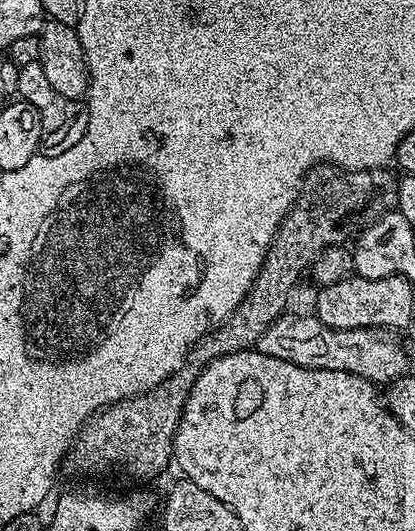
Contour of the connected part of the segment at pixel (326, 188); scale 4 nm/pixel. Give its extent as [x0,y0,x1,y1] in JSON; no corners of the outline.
[65,164,399,480]

